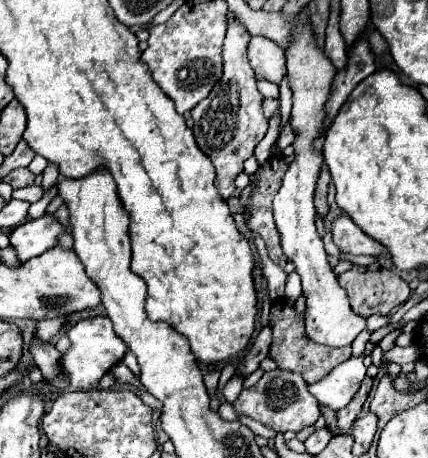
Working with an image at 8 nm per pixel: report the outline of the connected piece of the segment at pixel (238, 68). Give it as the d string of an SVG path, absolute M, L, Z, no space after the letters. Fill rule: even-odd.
M228 13L228 33L222 51L224 75L220 83L212 87L210 97L200 101L192 109L192 119L194 119L192 131L196 143L216 167L214 185L224 201L234 195L236 191L234 181L242 173L242 163L254 155L254 147L262 141L262 137L268 131L268 117L264 117L262 113L264 97L256 87L256 75L248 61L248 43L250 43L248 33L244 33L244 29L240 29L240 25L236 25L236 21L232 21L232 15Z

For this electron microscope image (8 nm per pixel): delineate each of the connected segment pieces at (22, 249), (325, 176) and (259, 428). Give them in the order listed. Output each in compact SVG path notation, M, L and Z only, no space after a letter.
M42 215L40 219L30 219L14 227L8 237L18 259L28 261L46 249L52 249L58 243L60 233L64 233L64 229L54 215Z
M324 165L322 171L320 171L320 179L318 179L318 187L316 187L316 197L314 197L314 205L316 205L316 209L318 209L320 215L328 213L328 201L326 201L328 185L330 185L330 171Z
M237 414L239 421L249 427L249 429L255 434L262 436L266 439L275 438L276 432L272 429L267 428L262 425L260 422L251 419L250 417Z

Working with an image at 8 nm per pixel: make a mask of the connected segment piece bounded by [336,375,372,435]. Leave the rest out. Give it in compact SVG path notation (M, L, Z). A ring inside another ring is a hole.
M366 375L360 385L360 389L358 389L358 393L356 393L356 397L354 397L344 409L336 411L336 425L338 425L340 433L352 435L352 423L356 421L356 417L358 417L358 413L360 413L364 401L368 399L370 389L372 389L372 379Z

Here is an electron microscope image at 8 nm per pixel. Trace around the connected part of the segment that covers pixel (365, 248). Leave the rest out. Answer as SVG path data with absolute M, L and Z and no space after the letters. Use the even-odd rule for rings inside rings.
M340 215L332 221L332 241L342 253L352 255L378 255L384 247L368 237L348 215Z

